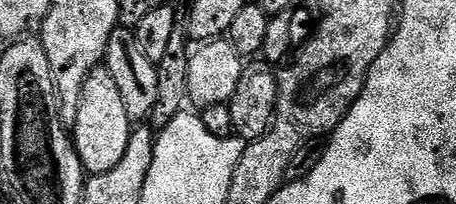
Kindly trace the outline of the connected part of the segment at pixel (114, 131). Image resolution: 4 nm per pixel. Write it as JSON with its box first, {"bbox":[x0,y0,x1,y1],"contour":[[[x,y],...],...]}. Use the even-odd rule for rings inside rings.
{"bbox":[70,67,134,175],"contour":[[[96,67],[82,85],[78,117],[76,124],[70,129],[80,163],[88,175],[108,173],[110,169],[114,169],[114,165],[118,165],[118,161],[122,161],[126,145],[130,145],[133,126],[134,121],[126,113],[126,105],[114,77],[110,77],[107,67]]]}

